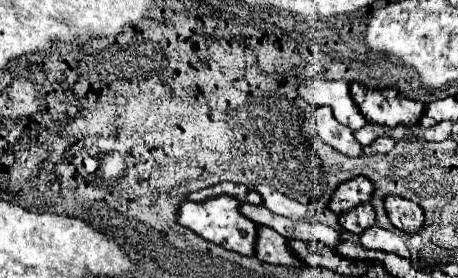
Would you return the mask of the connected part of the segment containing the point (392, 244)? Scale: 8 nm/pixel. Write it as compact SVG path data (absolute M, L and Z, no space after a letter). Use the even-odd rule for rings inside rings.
M369 227L369 229L361 235L361 245L363 245L365 249L389 251L389 253L401 255L401 257L405 257L405 259L411 259L411 253L409 253L405 241L403 241L399 235L387 231L387 229L383 229L383 227Z

